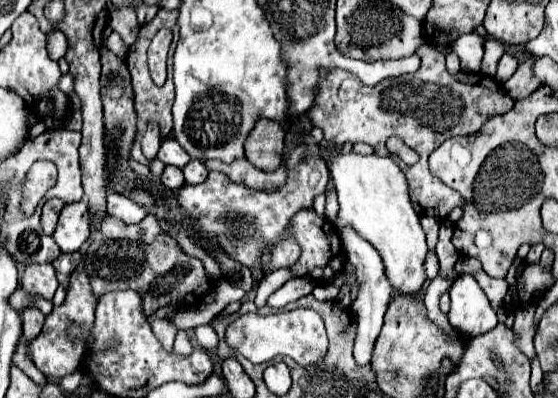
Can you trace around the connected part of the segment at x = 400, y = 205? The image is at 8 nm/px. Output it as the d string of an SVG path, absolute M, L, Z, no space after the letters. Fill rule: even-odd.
M337 148L327 150L331 178L341 206L335 226L341 230L343 226L351 224L359 232L359 236L363 236L379 252L389 284L399 294L417 294L423 282L427 280L423 268L427 256L427 242L425 232L419 224L419 214L413 210L409 202L407 180L401 168L395 164L391 156L357 156L353 152L341 154Z

